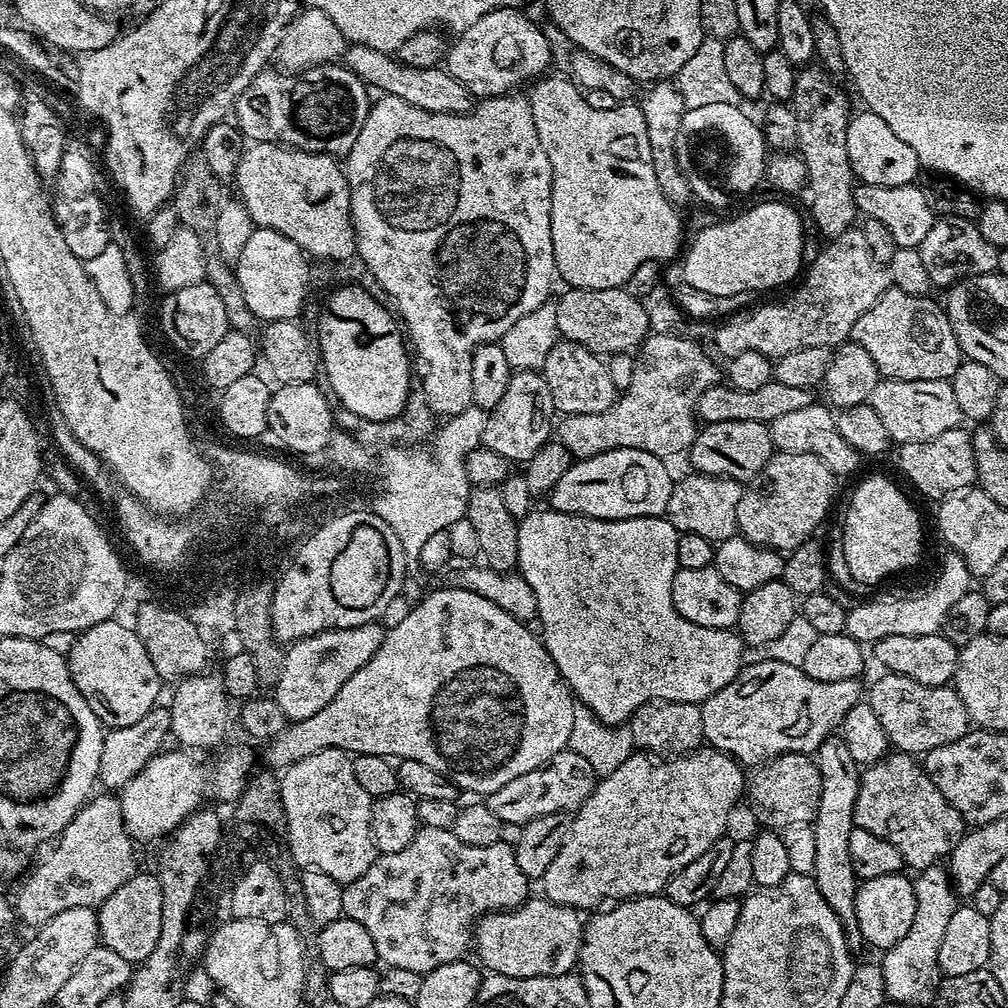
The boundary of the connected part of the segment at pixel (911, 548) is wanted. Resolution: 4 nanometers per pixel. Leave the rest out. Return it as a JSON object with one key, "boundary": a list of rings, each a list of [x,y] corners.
{"boundary":[[[868,476],[852,492],[848,509],[844,512],[844,564],[860,584],[876,584],[887,576],[896,576],[912,568],[920,560],[920,547],[924,544],[924,528],[920,516],[908,496],[892,480],[884,476]]]}

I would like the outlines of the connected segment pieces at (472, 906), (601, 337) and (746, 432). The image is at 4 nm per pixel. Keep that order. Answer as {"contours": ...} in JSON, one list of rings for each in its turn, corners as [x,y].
{"contours":[[[[420,827],[414,842],[398,854],[380,854],[362,874],[344,885],[342,910],[347,919],[359,922],[374,941],[377,961],[390,968],[414,970],[421,974],[446,966],[446,962],[463,960],[474,944],[474,925],[486,912],[516,908],[529,899],[530,877],[518,866],[515,847],[508,844],[494,846],[466,846],[447,828]]],[[[625,287],[606,290],[568,288],[561,294],[560,301],[555,301],[554,307],[557,333],[578,346],[586,346],[586,350],[601,358],[639,349],[650,332],[641,301],[631,297]]],[[[714,422],[704,424],[688,449],[692,468],[703,476],[721,476],[727,480],[747,482],[760,473],[773,454],[771,427],[762,422]]]]}

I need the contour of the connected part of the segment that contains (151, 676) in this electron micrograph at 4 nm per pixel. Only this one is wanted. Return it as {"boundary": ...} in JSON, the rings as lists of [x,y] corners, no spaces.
{"boundary":[[[113,618],[90,626],[73,639],[72,648],[66,654],[74,686],[78,686],[82,698],[86,698],[105,729],[134,726],[138,718],[146,718],[149,710],[157,707],[162,686],[162,679],[135,627],[127,628],[118,621]]]}

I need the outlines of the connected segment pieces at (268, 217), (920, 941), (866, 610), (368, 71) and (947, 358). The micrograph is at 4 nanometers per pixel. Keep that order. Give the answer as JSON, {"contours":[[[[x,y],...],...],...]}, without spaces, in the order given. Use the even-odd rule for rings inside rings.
{"contours":[[[[251,143],[237,164],[233,175],[240,200],[257,227],[278,230],[294,241],[309,257],[339,262],[355,255],[356,235],[352,226],[352,206],[348,179],[339,161],[319,152],[298,151],[276,143]]],[[[933,862],[915,877],[916,909],[914,923],[910,931],[895,944],[893,948],[883,953],[884,960],[880,969],[886,982],[886,997],[889,1001],[897,1000],[904,1004],[907,1000],[916,1000],[924,991],[934,984],[932,975],[937,975],[938,946],[942,946],[942,937],[946,935],[946,925],[958,907],[958,893],[952,887],[950,873],[947,867]]],[[[949,551],[940,564],[940,573],[925,588],[896,588],[893,592],[880,592],[869,600],[860,600],[847,609],[844,631],[862,646],[871,646],[890,634],[934,634],[944,627],[950,606],[973,587],[974,577],[957,552]],[[973,583],[973,584],[972,584]]],[[[351,45],[344,54],[345,67],[373,89],[394,97],[402,97],[411,105],[427,112],[463,115],[472,106],[472,96],[454,77],[441,67],[416,69],[405,65],[397,57],[364,45]]],[[[889,286],[883,294],[878,298],[878,302],[874,302],[874,306],[866,314],[862,314],[862,318],[858,318],[858,322],[854,322],[852,327],[851,339],[858,346],[862,346],[862,350],[866,350],[866,354],[870,354],[870,358],[874,360],[874,366],[878,366],[881,377],[890,380],[946,380],[949,381],[951,376],[958,370],[962,363],[962,355],[958,346],[958,338],[954,338],[954,330],[948,321],[947,311],[939,303],[936,304],[931,300],[931,295],[925,294],[906,294],[906,290]]]]}

